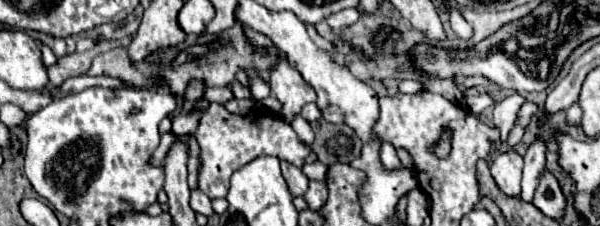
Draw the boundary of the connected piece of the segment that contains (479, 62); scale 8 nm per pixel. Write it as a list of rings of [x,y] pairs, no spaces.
[[[496,34],[488,36],[486,40],[482,40],[472,50],[466,50],[466,52],[448,52],[448,50],[440,50],[440,48],[430,48],[428,44],[420,44],[414,48],[414,56],[416,56],[416,64],[428,76],[454,78],[458,74],[460,76],[482,74],[490,82],[500,84],[502,88],[508,88],[508,90],[528,92],[528,88],[532,88],[532,80],[528,80],[528,76],[524,76],[524,72],[520,72],[520,68],[516,68],[516,64],[512,64],[512,56],[508,56],[508,52],[500,50],[500,36],[496,36]]]

